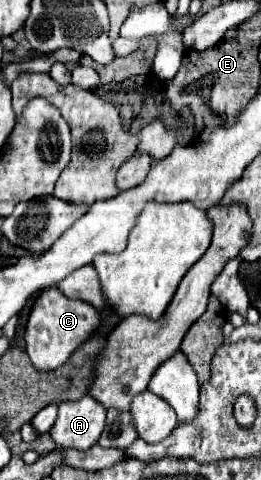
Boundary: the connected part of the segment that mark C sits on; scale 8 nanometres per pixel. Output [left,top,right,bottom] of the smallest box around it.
[24,288,100,372]

